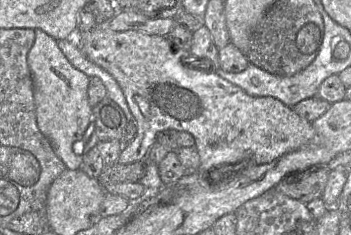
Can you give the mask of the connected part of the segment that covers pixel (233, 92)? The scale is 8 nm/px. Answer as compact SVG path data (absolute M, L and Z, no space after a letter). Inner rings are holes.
M96 24L93 28L87 31L78 31L76 35L71 38L75 39L77 45L83 52L83 54L92 62L103 68L109 74L113 76L113 78L117 81L122 92L125 96L128 107L137 123L137 134L134 139L125 144L122 148L122 151L118 157L118 163L120 164L130 164L133 162L145 162L148 158L149 151L152 145L156 142L156 136L159 132L164 130L176 130L178 132L184 131L190 133L195 139L195 147L198 151L200 157L200 166L197 171L201 173L209 173L206 178L213 177L214 172L210 171L212 168L217 166L237 166L238 160L241 160L242 157L249 156L249 162L247 162L247 167L252 167L261 164L267 164L280 156L299 149L301 147L309 144L312 139L315 137L316 132L311 122L306 120L305 118L298 115L293 108L286 106L280 100L274 97L254 97L248 95L244 90L240 87L233 85L227 80L220 77L214 70L199 70L191 67L190 59L195 59L190 55L188 50L182 50L180 48L174 47L172 43L168 40L166 36L159 35L149 35L144 32L139 31L112 31L107 29L102 29Z

